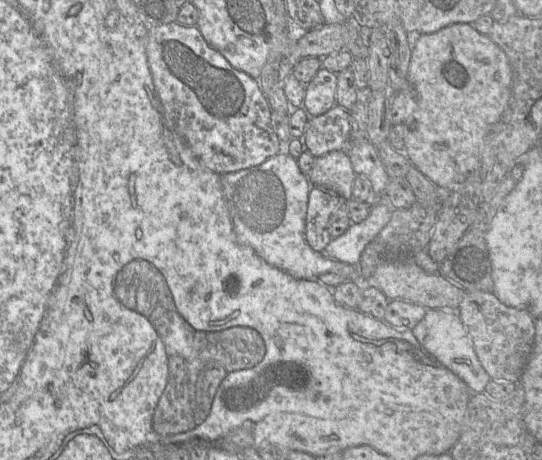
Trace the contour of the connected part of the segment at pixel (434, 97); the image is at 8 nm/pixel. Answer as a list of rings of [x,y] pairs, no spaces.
[[[454,23],[448,25],[434,33],[420,34],[411,48],[411,59],[408,70],[408,82],[417,93],[417,107],[407,120],[405,125],[405,153],[403,153],[410,163],[424,174],[436,186],[440,186],[448,191],[454,191],[467,180],[470,175],[480,171],[481,149],[486,134],[490,127],[498,121],[506,109],[513,85],[513,73],[510,61],[505,52],[488,35],[479,33],[470,23]]]

